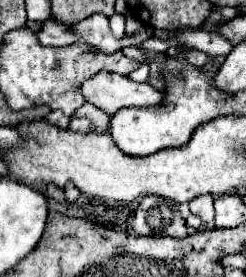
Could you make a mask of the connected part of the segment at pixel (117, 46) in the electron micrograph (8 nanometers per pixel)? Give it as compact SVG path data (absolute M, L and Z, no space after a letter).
M91 16L91 18L85 18L83 22L79 22L77 26L77 34L79 34L79 40L77 42L87 42L99 50L103 50L105 54L113 54L117 50L121 50L125 47L139 45L152 37L153 33L146 26L141 29L141 33L130 36L124 36L123 38L115 38L109 30L109 18L107 16Z

